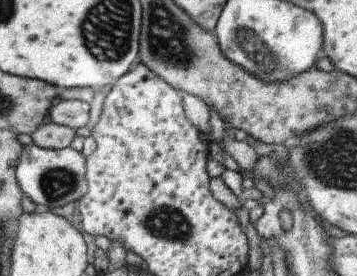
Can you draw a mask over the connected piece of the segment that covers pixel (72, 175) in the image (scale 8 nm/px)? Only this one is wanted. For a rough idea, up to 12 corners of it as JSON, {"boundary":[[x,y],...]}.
{"boundary":[[26,145],[16,179],[50,210],[88,191],[87,158]]}

